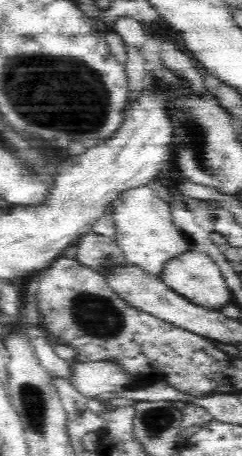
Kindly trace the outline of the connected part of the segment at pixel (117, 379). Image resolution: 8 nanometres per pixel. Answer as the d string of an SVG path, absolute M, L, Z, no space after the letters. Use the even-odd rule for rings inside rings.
M96 362L96 364L79 364L75 369L73 385L85 396L119 395L124 391L126 377L112 364Z

